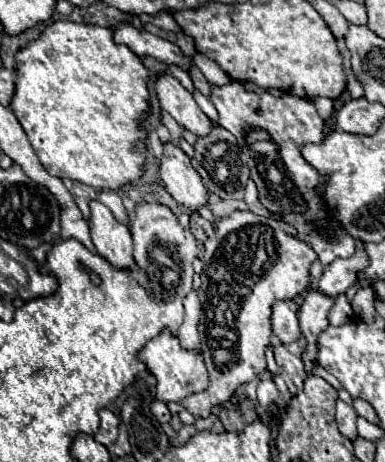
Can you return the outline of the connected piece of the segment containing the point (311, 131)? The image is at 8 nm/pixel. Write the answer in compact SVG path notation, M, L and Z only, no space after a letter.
M231 81L229 85L223 87L213 87L211 93L211 101L219 111L219 125L225 127L229 133L233 133L239 141L239 147L243 151L243 155L247 157L247 167L251 169L251 179L257 185L259 191L259 201L263 203L263 207L271 213L271 215L283 215L283 223L291 227L291 233L307 243L319 257L319 261L323 265L333 263L337 257L351 257L355 253L355 239L351 239L351 235L347 235L347 231L339 231L339 227L335 227L335 223L331 223L331 219L327 219L327 211L323 211L323 199L319 199L319 195L315 195L315 187L319 187L319 183L323 183L323 179L319 179L319 171L315 171L305 159L303 155L299 155L299 147L303 147L303 143L321 143L323 141L323 119L319 117L315 105L311 101L305 101L301 97L295 95L285 95L283 97L273 97L271 93L249 93L239 81Z

